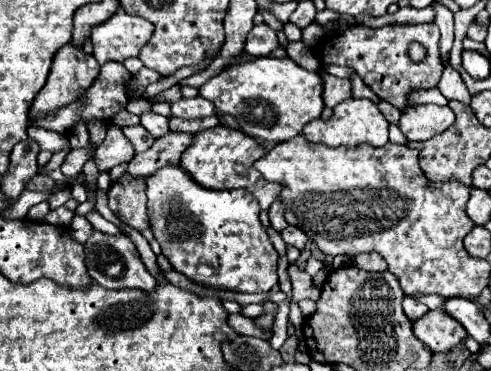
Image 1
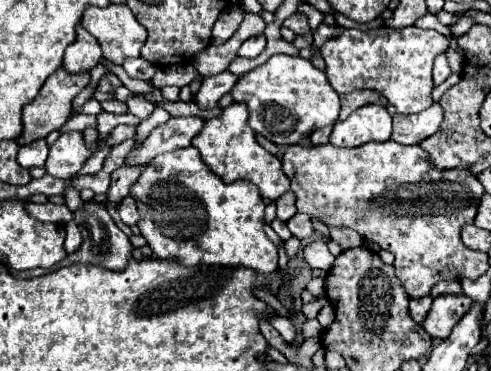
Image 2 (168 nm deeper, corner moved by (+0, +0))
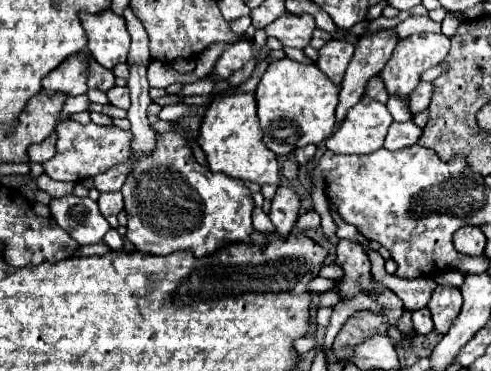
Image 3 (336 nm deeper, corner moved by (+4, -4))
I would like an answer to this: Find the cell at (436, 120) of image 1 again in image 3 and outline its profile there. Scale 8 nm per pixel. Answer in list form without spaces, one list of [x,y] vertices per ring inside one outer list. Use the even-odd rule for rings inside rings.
[[[412,120],[410,122],[394,122],[388,130],[384,148],[400,150],[400,148],[406,148],[406,146],[412,146],[420,138],[420,134],[422,134],[422,128],[418,128]]]

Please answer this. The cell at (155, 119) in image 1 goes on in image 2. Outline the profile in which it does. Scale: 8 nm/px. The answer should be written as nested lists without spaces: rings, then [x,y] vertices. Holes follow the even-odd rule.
[[[130,98],[130,100],[126,100],[126,104],[128,104],[128,112],[138,116],[140,120],[146,120],[154,112],[154,106],[146,100],[140,100],[140,98]]]

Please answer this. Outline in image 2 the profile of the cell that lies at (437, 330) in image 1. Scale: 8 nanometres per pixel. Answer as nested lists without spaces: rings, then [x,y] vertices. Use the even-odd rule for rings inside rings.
[[[452,294],[438,296],[432,302],[428,316],[424,318],[422,328],[428,332],[430,338],[444,340],[452,332],[452,328],[460,322],[460,318],[464,318],[464,312],[468,312],[470,306],[472,300],[468,296],[452,296]]]

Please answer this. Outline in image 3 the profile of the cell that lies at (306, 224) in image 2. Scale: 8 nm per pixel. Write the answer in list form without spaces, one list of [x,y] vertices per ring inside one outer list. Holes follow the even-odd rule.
[[[308,210],[306,214],[302,214],[302,216],[298,218],[294,230],[302,232],[302,230],[306,230],[306,228],[318,228],[318,226],[320,226],[320,216],[318,216],[314,210]]]

